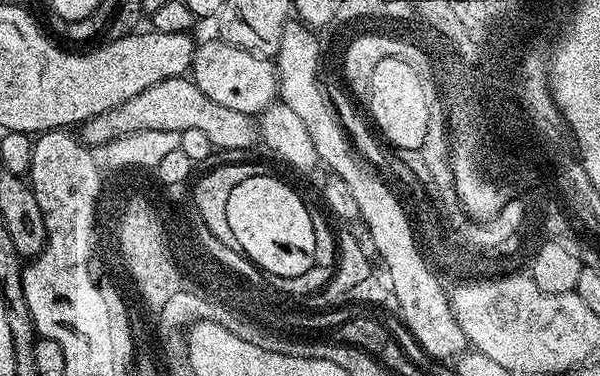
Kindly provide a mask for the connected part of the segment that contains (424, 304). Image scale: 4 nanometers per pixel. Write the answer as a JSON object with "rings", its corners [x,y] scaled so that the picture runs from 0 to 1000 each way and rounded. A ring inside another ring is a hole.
{"rings":[[[482,53],[472,74],[470,104],[465,106],[458,146],[467,269],[505,319],[505,332],[512,340],[530,407],[533,439],[540,447],[543,441],[548,463],[565,468],[565,479],[578,489],[585,524],[592,529],[600,588],[608,588],[608,601],[615,609],[620,662],[635,654],[627,684],[638,691],[648,686],[648,710],[668,795],[660,816],[668,854],[692,894],[697,915],[708,928],[717,955],[760,955],[775,939],[778,907],[772,872],[765,872],[762,843],[755,835],[750,785],[735,763],[735,750],[728,742],[730,721],[718,705],[698,652],[683,566],[680,574],[668,543],[670,519],[597,410],[582,370],[582,354],[572,340],[572,319],[565,319],[565,298],[558,287],[550,242],[545,245],[535,231],[535,213],[528,202],[528,173],[535,165],[535,122],[522,90],[527,88],[500,53]]]}

